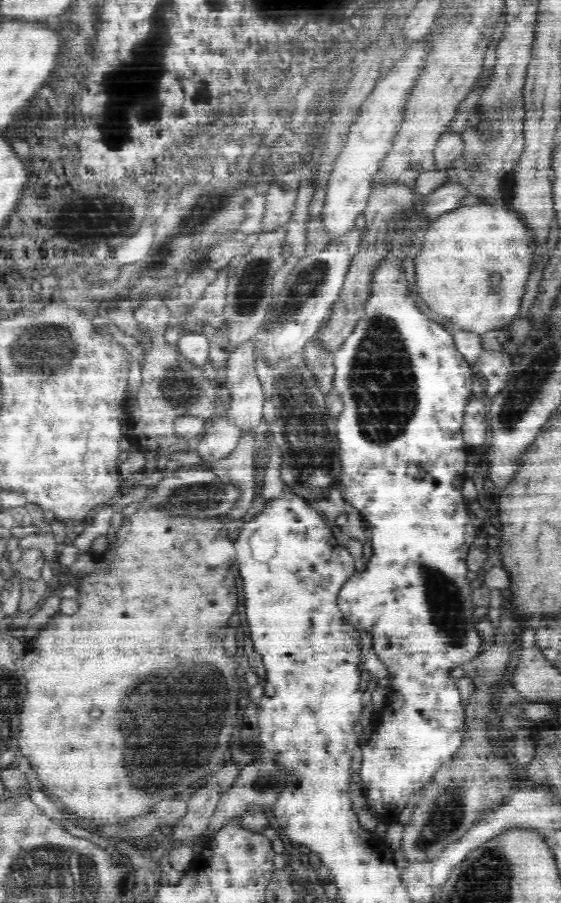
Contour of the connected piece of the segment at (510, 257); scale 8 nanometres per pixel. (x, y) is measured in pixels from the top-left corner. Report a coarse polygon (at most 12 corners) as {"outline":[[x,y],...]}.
{"outline":[[509,201],[428,223],[417,294],[457,329],[520,313],[544,238]]}

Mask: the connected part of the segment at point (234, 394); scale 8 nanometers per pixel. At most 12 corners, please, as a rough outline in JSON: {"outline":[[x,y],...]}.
{"outline":[[238,344],[225,364],[231,408],[241,428],[257,426],[266,390],[256,344]]}

